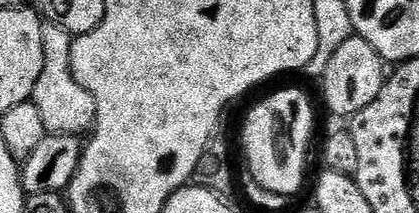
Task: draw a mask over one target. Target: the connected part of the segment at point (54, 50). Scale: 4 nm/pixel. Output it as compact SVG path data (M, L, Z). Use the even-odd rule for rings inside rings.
M46 22L42 27L42 40L44 69L40 71L40 80L36 80L32 101L40 111L41 118L44 119L44 128L47 134L85 135L96 120L96 100L92 100L92 92L80 88L80 84L76 84L76 76L72 76L74 38L64 28Z

